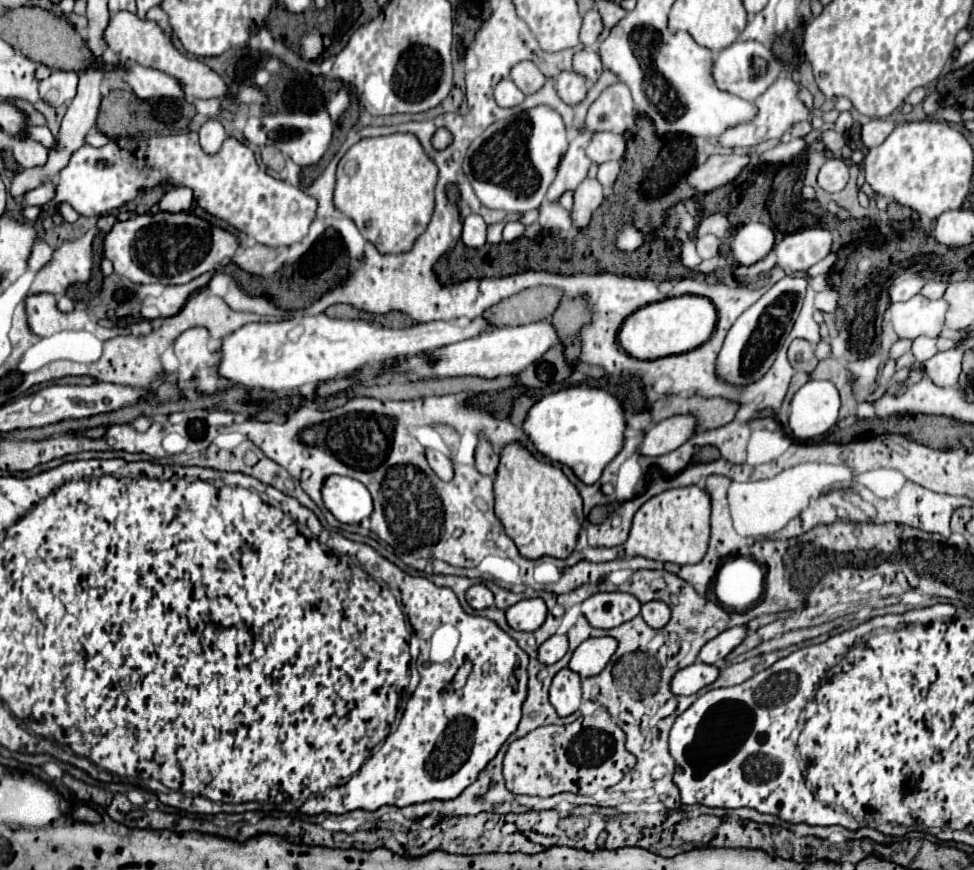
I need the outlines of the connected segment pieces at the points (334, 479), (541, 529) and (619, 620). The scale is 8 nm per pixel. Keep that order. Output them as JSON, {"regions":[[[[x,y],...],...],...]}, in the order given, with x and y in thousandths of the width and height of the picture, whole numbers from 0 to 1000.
{"regions":[[[[340,545],[334,549],[330,561],[334,584],[352,602],[369,602],[383,589],[381,568],[377,561],[362,549]]],[[[494,503],[490,510],[488,536],[494,545],[508,545],[508,591],[514,598],[521,616],[531,625],[539,641],[582,641],[590,632],[592,614],[601,593],[592,561],[582,552],[574,536],[551,529],[531,508],[516,513],[516,517],[510,522],[498,503]]],[[[615,680],[603,687],[597,694],[597,701],[607,720],[623,724],[652,710],[658,701],[658,694],[644,680]]]]}

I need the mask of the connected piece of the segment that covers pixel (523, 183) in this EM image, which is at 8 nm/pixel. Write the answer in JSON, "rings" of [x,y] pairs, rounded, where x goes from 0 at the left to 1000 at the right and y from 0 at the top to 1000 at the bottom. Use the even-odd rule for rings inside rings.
{"rings":[[[551,122],[533,136],[510,138],[490,156],[479,172],[475,198],[500,239],[541,244],[555,237],[578,175],[582,175],[582,152],[576,133],[562,122]]]}

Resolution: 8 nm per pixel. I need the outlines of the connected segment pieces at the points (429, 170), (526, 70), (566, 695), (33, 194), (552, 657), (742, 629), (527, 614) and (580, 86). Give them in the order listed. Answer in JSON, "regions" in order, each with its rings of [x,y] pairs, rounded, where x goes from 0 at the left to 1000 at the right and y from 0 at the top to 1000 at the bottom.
{"regions":[[[[422,154],[373,159],[346,191],[344,237],[364,255],[389,292],[416,292],[438,264],[447,239],[449,193]]],[[[533,71],[525,80],[525,92],[531,97],[531,101],[539,110],[543,110],[543,108],[549,108],[551,103],[555,103],[562,90],[557,87],[557,83],[547,71]]],[[[578,768],[570,775],[566,793],[566,809],[574,818],[574,823],[588,821],[597,809],[597,779],[584,768]]],[[[48,209],[48,211],[44,211],[44,214],[40,214],[40,216],[32,218],[32,221],[28,221],[26,232],[28,232],[28,237],[44,237],[44,234],[52,232],[54,228],[56,228],[56,211]]],[[[568,729],[564,736],[560,736],[553,743],[553,761],[555,763],[570,763],[572,759],[576,759],[580,754],[584,745],[582,731],[580,729]]],[[[755,720],[755,722],[748,722],[744,726],[740,726],[738,731],[734,731],[732,736],[728,736],[720,745],[718,759],[724,761],[724,763],[734,763],[736,759],[742,759],[753,745],[757,745],[765,736],[767,726],[769,726],[767,720]]],[[[543,687],[527,694],[521,701],[521,715],[527,724],[537,724],[537,726],[549,726],[562,708],[562,697],[560,690],[555,687]]],[[[576,83],[572,90],[572,108],[582,122],[592,122],[603,113],[603,99],[592,83]]]]}

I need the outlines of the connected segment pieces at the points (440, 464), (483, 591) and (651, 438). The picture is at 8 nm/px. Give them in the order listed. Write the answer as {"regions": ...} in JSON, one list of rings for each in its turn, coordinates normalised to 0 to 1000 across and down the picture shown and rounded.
{"regions":[[[[438,515],[436,517],[436,524],[438,524],[438,531],[443,536],[443,540],[453,549],[453,552],[463,552],[465,549],[465,533],[461,529],[459,522],[451,520],[451,517],[443,517]]],[[[488,671],[479,678],[479,692],[488,701],[498,701],[506,697],[506,680],[498,671]]],[[[697,476],[689,478],[685,483],[679,483],[670,487],[660,503],[660,510],[656,515],[662,524],[679,524],[685,520],[691,520],[705,506],[709,506],[716,499],[718,490],[714,485],[711,476]]]]}

